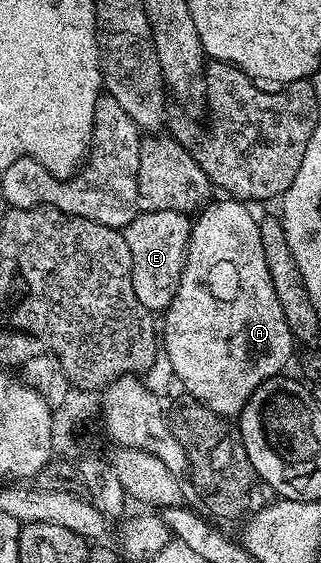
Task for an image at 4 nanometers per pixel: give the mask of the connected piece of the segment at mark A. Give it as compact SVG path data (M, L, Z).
M220 198L200 209L198 215L192 220L192 233L188 239L188 256L184 260L184 269L180 275L180 285L176 287L174 298L170 306L163 313L162 319L162 351L170 358L172 375L185 389L187 395L201 400L207 408L214 410L225 418L239 417L240 411L246 406L252 391L262 382L272 376L281 375L292 356L292 331L286 326L286 314L282 314L282 306L278 306L278 294L274 294L274 282L270 282L270 270L266 270L266 254L262 254L262 234L260 233L260 220L251 212L247 203L231 198Z

